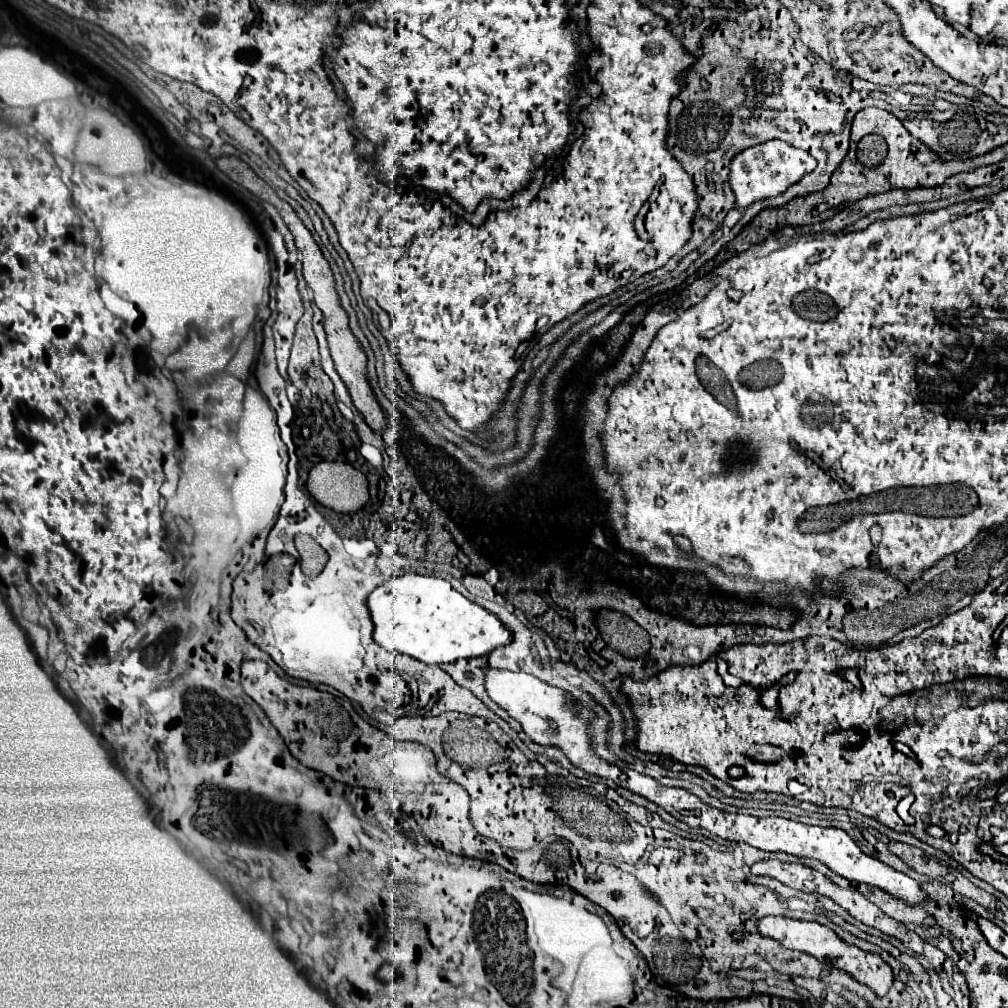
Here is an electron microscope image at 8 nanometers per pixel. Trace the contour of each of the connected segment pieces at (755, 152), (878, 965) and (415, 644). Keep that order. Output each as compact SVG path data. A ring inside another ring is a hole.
M780 139L766 141L762 145L756 145L756 147L750 147L750 149L738 153L730 163L730 183L732 183L732 189L736 195L736 207L734 207L734 211L730 211L726 215L724 225L734 227L740 221L740 217L744 215L748 205L762 201L762 199L782 195L790 185L798 183L806 173L812 173L814 167L816 167L816 159L810 157L810 153L806 153L798 147L792 147L790 143L780 141Z
M762 917L760 921L756 921L756 929L758 929L760 935L778 941L786 949L808 953L808 955L816 957L818 961L822 961L822 963L828 963L828 959L830 959L832 967L836 967L840 971L846 971L858 983L870 987L876 997L884 997L888 993L890 985L892 985L892 969L882 961L880 955L866 953L866 951L862 951L854 945L848 945L848 943L840 941L836 937L836 933L830 931L828 927L824 927L824 925L818 925L814 921L810 923L810 921L796 921L796 919L784 919L784 917Z
M404 573L390 577L366 597L366 609L374 623L376 643L424 663L436 665L486 655L512 639L498 617L460 595L446 579L434 575Z

